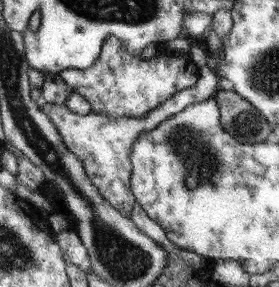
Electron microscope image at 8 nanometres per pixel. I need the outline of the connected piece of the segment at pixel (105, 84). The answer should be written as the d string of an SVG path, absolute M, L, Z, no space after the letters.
M108 37L103 45L102 53L96 61L96 65L88 69L67 69L58 73L69 86L78 92L88 103L94 113L106 115L108 118L144 118L151 115L160 105L171 100L175 93L194 87L199 81L199 66L192 60L192 56L175 55L159 51L150 60L144 60L128 53L126 47L116 38Z

